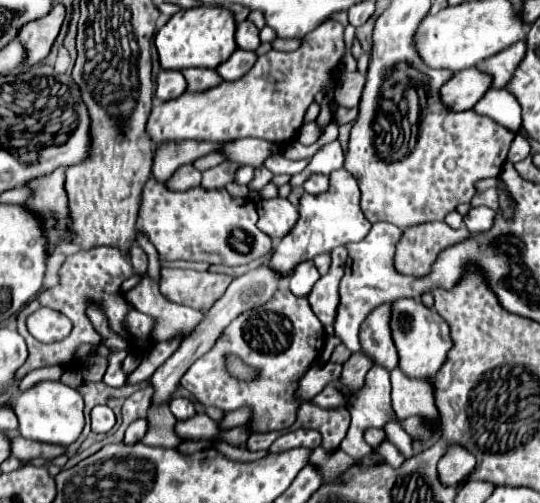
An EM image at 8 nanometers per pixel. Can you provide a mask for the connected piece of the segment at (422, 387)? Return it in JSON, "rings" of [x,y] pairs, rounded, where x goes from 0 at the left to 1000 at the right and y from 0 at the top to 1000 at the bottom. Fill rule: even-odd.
{"rings":[[[737,732],[726,740],[726,811],[737,831],[781,823],[804,835],[811,827],[796,767],[789,767],[789,759],[752,751]]]}

